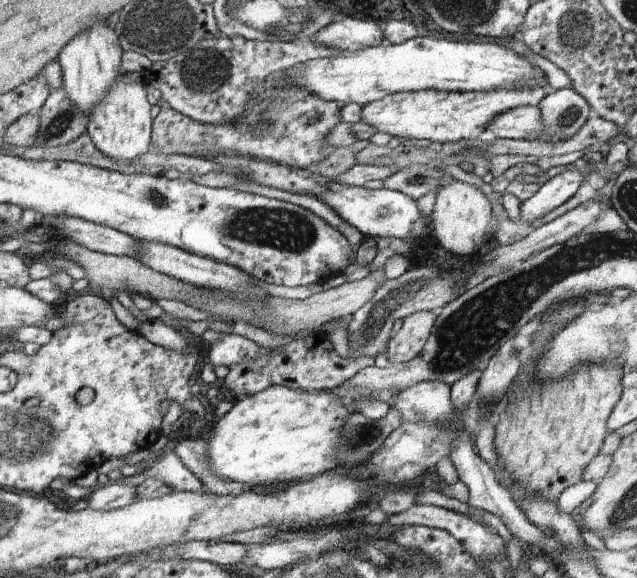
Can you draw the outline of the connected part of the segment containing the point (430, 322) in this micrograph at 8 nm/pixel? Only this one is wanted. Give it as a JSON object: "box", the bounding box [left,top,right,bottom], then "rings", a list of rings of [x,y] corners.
{"box":[385,310,437,363],"rings":[[[427,310],[407,316],[399,333],[388,343],[388,351],[385,353],[388,363],[411,363],[412,359],[423,351],[437,318],[437,313]]]}

